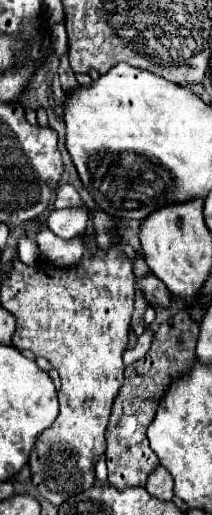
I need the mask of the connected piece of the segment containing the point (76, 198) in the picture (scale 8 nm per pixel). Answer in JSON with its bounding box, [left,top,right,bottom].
[53,185,87,209]

